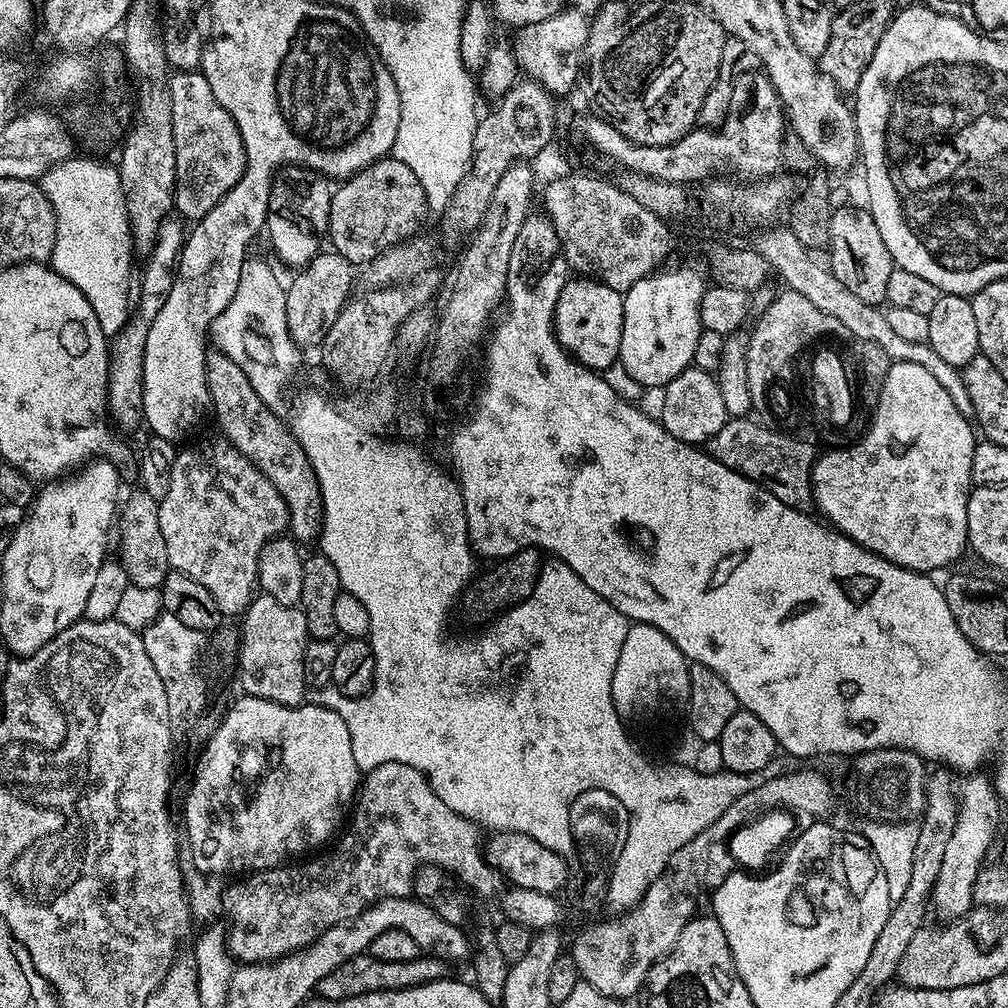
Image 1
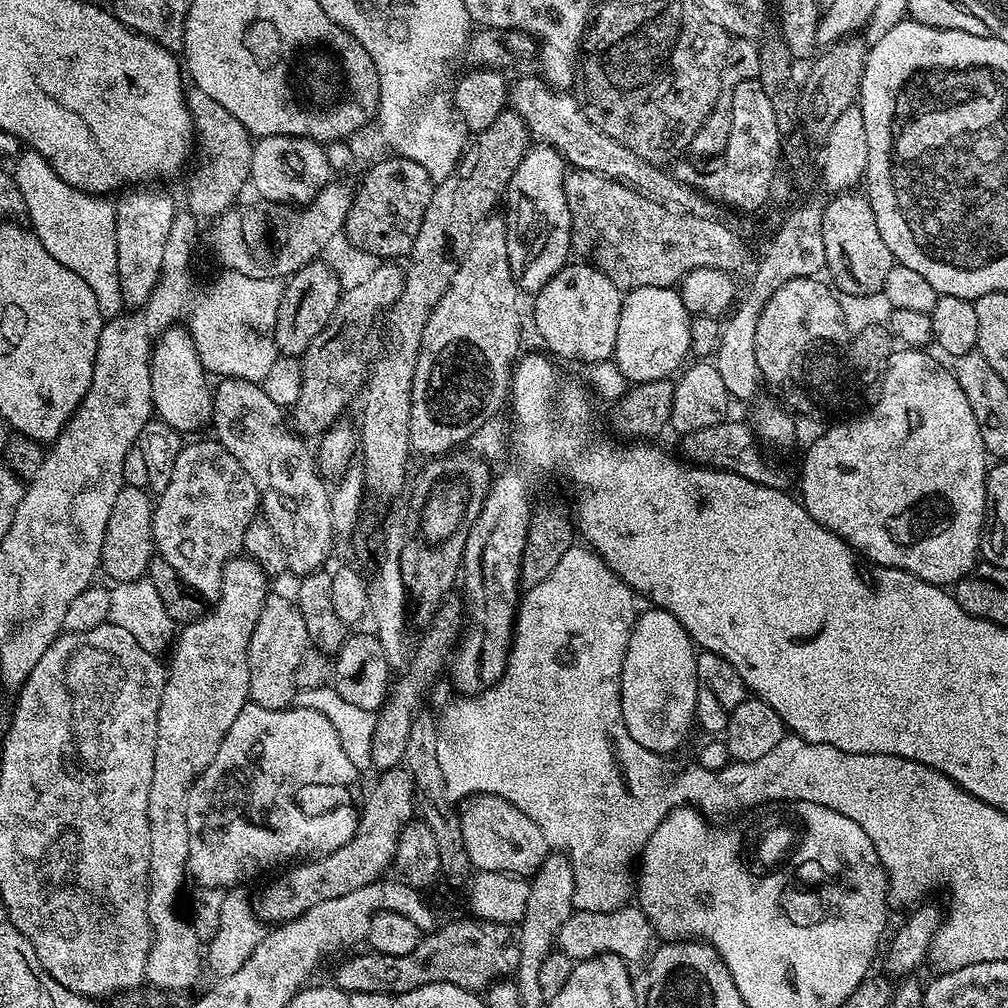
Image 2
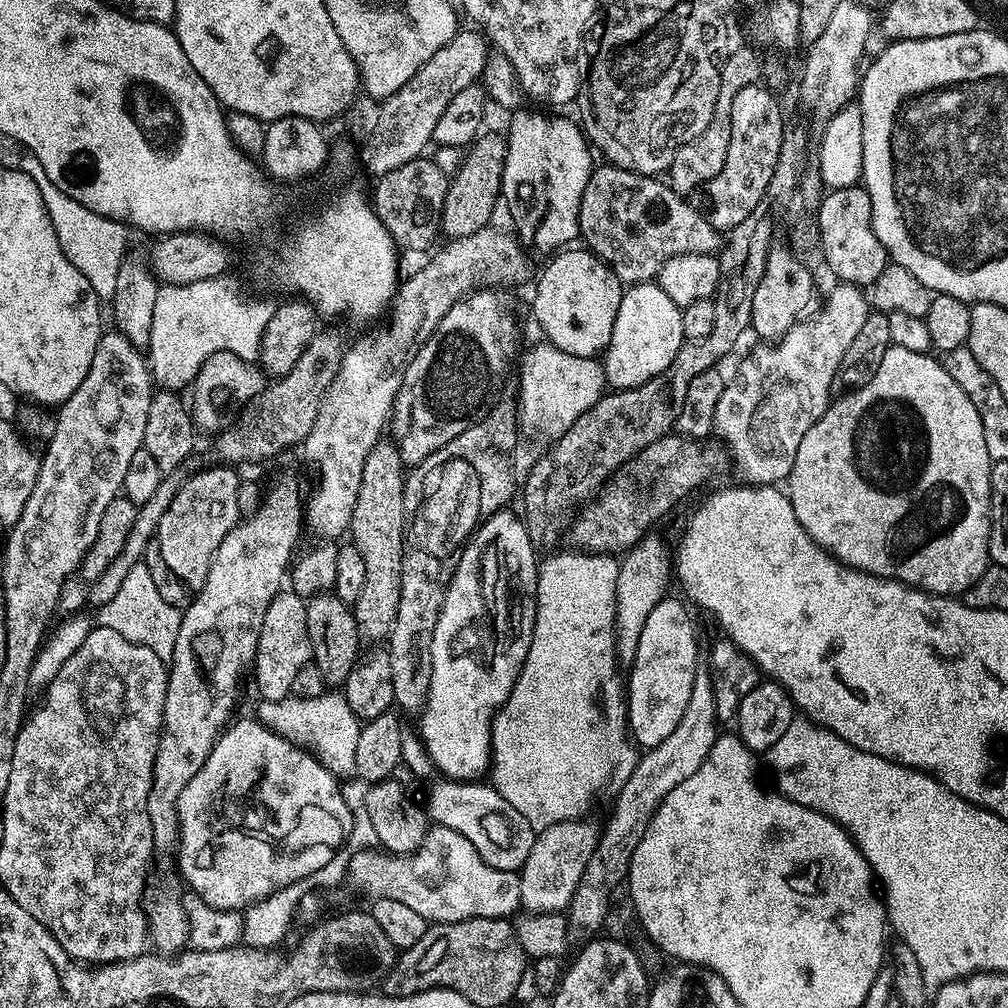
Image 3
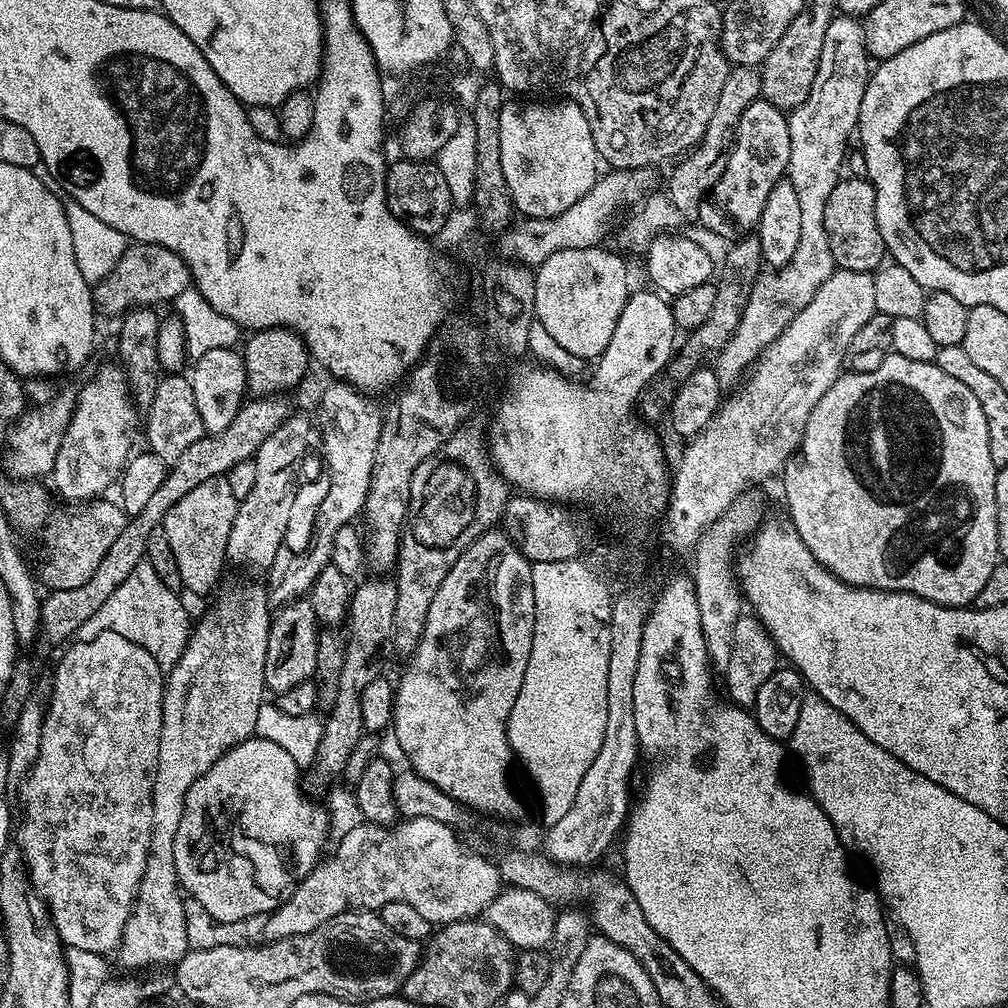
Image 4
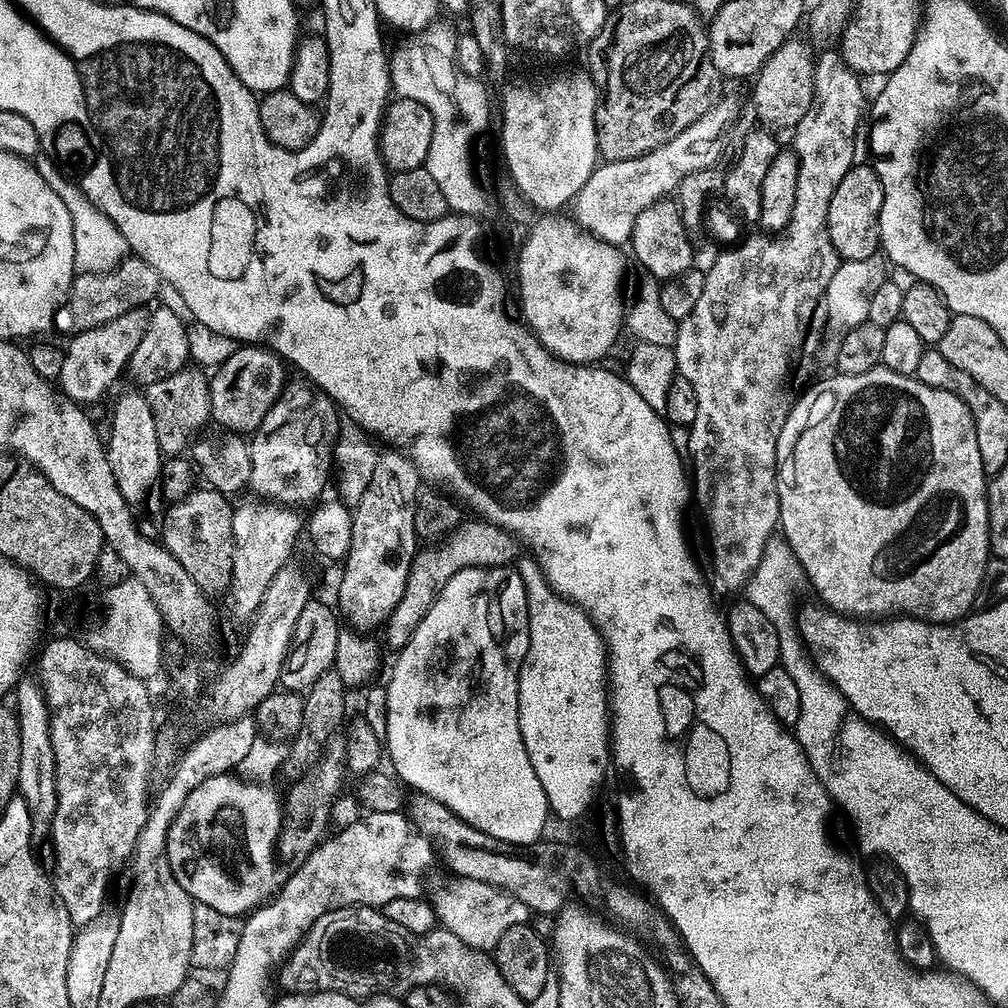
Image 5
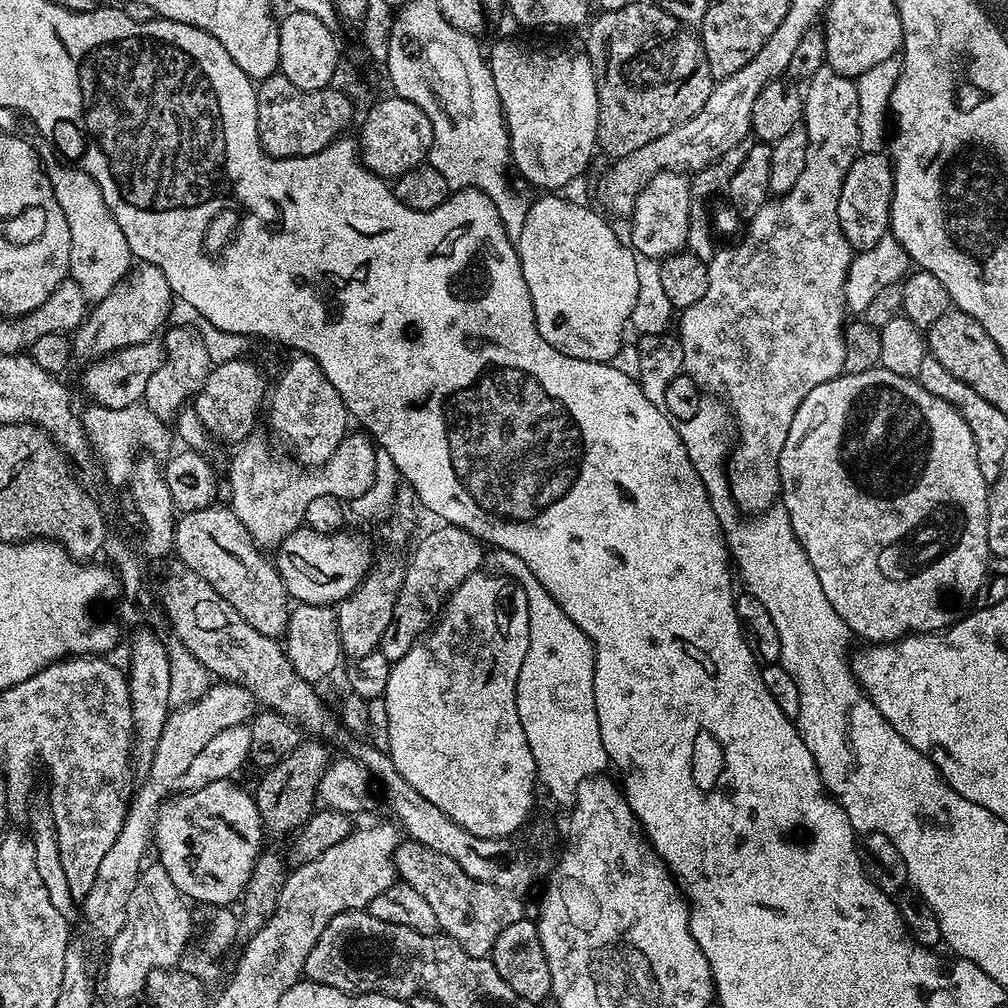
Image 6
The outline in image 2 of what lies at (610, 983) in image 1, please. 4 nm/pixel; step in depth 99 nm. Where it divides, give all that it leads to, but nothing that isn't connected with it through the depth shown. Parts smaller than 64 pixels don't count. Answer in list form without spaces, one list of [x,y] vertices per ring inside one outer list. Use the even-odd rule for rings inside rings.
[[[625,906],[614,912],[574,910],[570,918],[562,922],[562,930],[556,936],[559,951],[565,952],[573,962],[589,960],[591,956],[607,952],[623,958],[625,962],[633,962],[649,953],[651,940],[654,940],[654,933],[648,916],[638,906]]]

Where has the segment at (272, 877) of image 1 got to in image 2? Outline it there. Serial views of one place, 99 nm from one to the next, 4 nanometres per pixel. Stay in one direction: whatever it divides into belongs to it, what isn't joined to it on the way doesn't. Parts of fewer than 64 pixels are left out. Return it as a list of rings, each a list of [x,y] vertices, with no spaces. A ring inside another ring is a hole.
[[[400,766],[381,771],[378,776],[380,777],[373,782],[368,797],[365,800],[363,797],[360,825],[354,838],[350,838],[346,846],[325,856],[297,863],[281,871],[284,873],[277,880],[272,880],[265,886],[260,900],[258,896],[258,910],[269,925],[285,924],[288,920],[306,914],[311,907],[318,906],[320,902],[342,898],[344,894],[350,894],[350,890],[358,890],[381,879],[387,873],[384,871],[390,868],[396,854],[396,840],[405,824],[414,816],[414,785],[411,775]]]

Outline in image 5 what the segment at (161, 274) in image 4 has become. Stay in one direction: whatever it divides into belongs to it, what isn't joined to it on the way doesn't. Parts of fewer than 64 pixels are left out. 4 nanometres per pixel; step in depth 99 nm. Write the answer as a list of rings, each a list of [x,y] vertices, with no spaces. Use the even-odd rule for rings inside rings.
[[[128,254],[116,268],[108,272],[80,272],[72,282],[70,297],[73,329],[102,326],[136,308],[144,308],[155,298],[160,286],[162,279],[154,266],[137,254]]]

